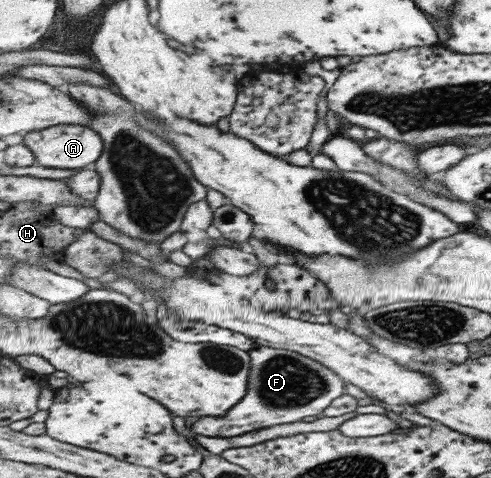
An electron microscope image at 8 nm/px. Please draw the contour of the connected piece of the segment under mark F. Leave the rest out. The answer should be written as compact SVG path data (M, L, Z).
M259 346L250 351L250 356L251 381L246 396L225 416L198 418L191 427L195 434L237 437L274 425L303 421L305 417L325 413L335 399L345 394L345 383L334 370L303 354Z

